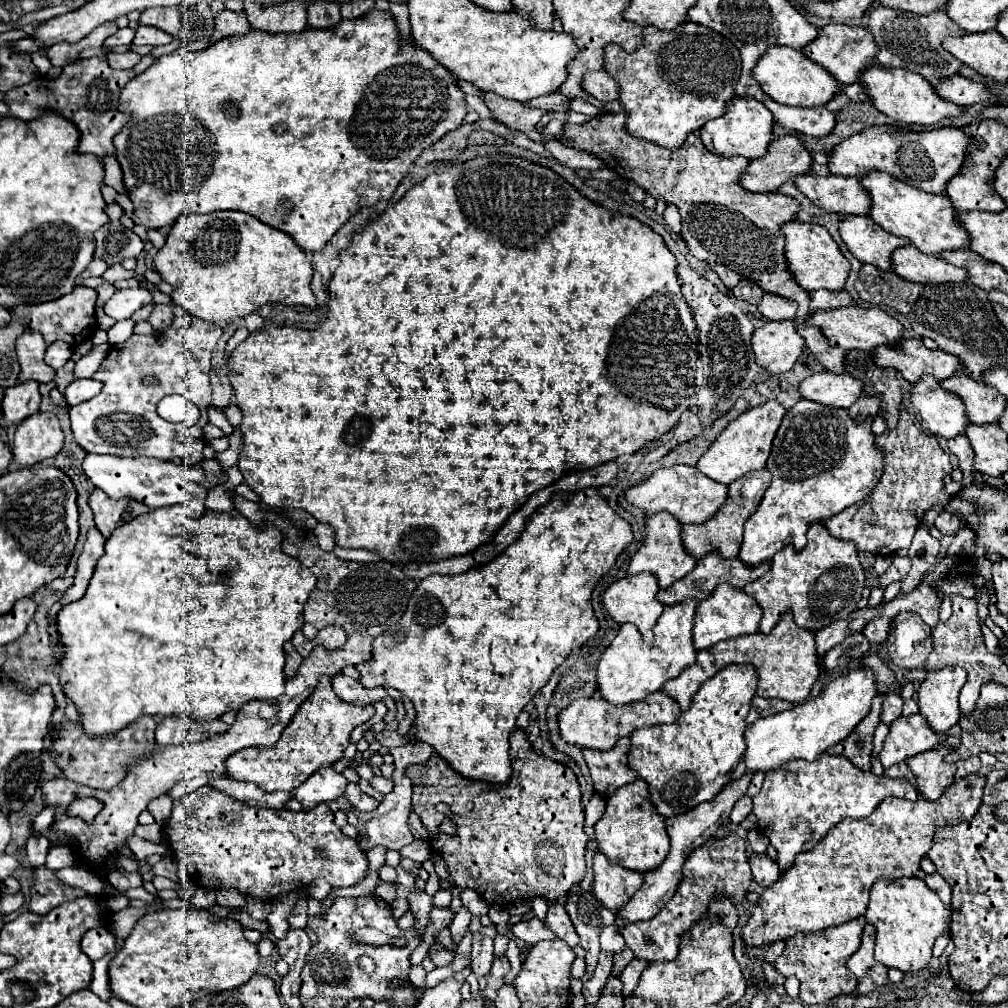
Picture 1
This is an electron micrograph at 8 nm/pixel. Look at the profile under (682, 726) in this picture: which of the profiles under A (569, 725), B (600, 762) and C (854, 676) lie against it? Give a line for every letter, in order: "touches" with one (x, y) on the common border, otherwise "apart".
A: touches (657, 724)
B: touches (627, 759)
C: touches (745, 742)

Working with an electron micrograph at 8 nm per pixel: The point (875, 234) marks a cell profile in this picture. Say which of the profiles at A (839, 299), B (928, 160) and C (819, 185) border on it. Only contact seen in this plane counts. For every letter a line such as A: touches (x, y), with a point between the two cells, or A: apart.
A: apart
B: apart
C: touches (855, 215)

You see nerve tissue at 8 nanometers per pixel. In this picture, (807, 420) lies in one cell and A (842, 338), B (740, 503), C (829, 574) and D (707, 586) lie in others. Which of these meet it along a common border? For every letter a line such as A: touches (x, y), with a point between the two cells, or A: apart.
A: apart
B: touches (754, 510)
C: touches (793, 545)
D: touches (752, 565)

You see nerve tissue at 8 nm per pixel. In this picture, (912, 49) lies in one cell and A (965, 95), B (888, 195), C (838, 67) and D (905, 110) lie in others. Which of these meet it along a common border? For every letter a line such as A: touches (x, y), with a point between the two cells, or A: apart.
A: touches (946, 78)
B: apart
C: touches (875, 42)
D: touches (910, 71)

